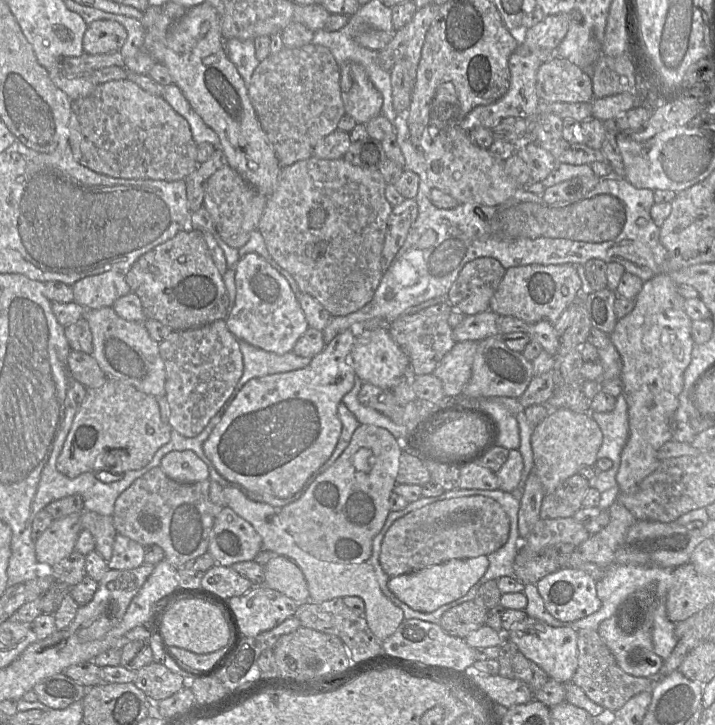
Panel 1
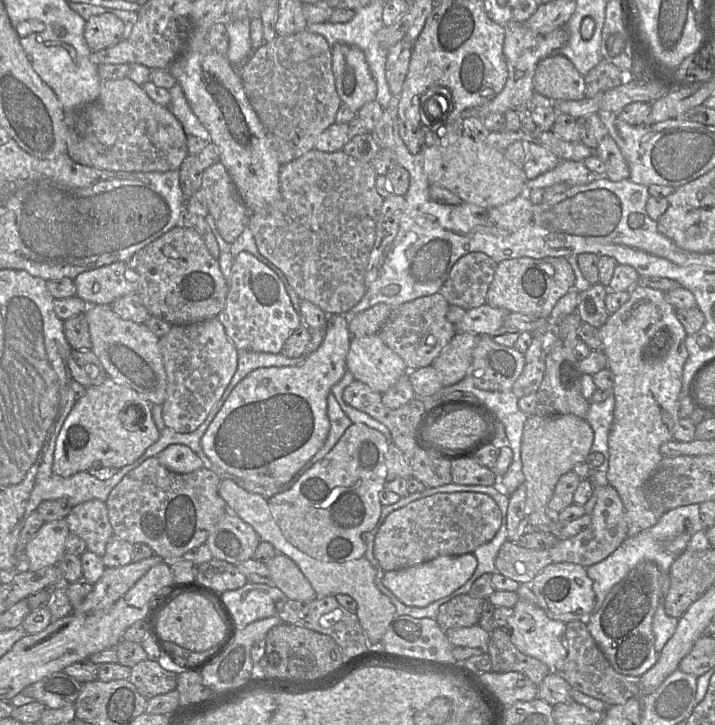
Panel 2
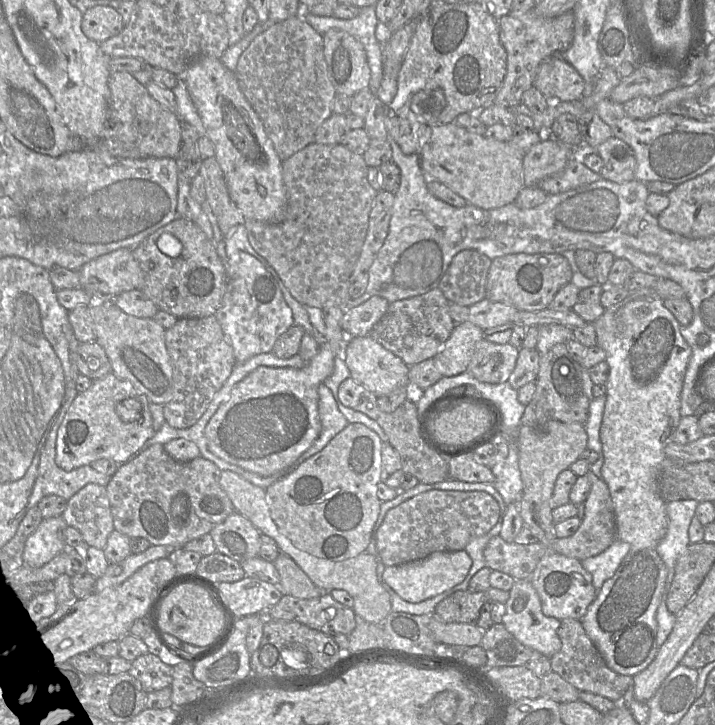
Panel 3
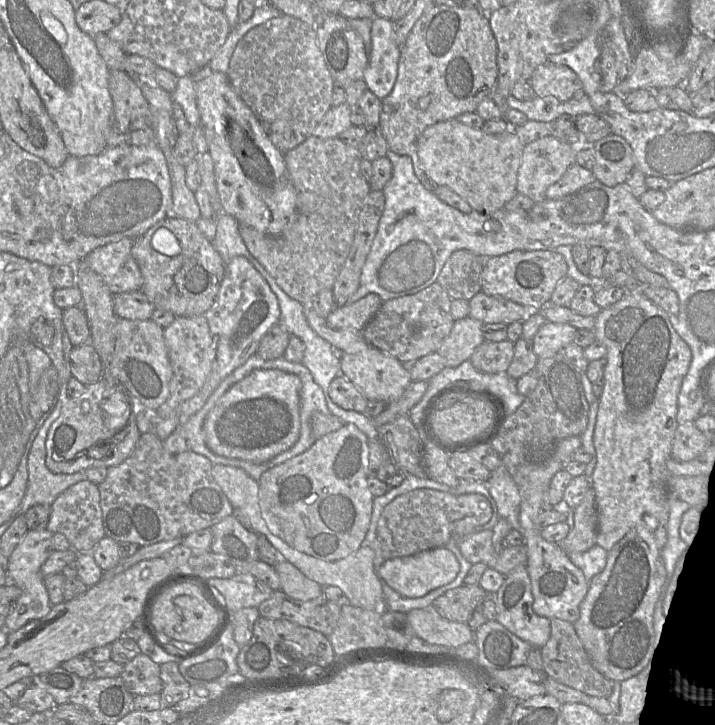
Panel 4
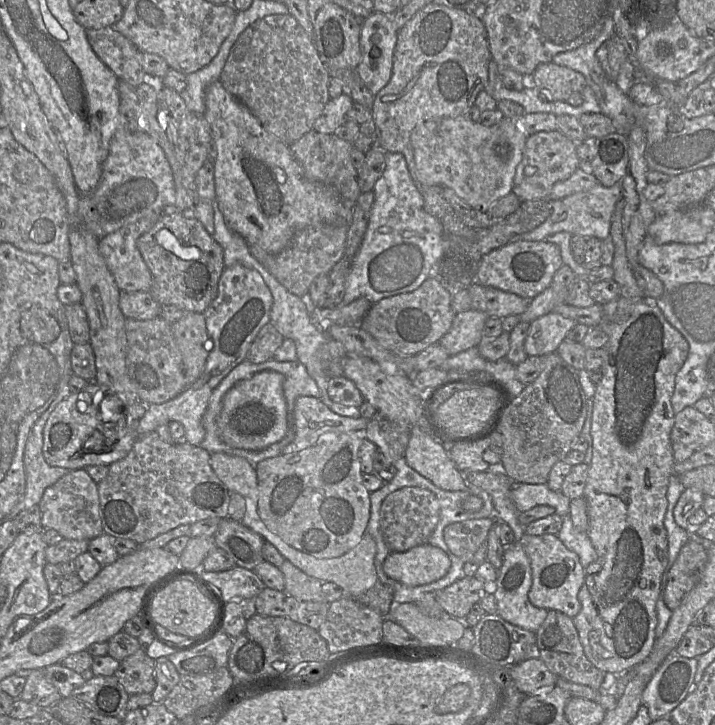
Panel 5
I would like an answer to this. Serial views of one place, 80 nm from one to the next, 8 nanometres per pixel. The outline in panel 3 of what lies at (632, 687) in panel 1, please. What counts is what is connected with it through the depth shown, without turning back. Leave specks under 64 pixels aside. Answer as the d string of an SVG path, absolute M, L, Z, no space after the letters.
M572 618L560 620L558 636L562 646L556 654L550 657L552 671L579 691L594 693L620 704L620 699L629 687L633 686L633 676L618 674L607 666L594 643L587 636L580 620Z

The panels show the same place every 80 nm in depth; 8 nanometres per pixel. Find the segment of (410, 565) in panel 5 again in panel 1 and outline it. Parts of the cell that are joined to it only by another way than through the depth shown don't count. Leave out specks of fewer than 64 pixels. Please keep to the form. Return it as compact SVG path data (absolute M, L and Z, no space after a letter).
M485 555L452 559L412 573L390 577L387 585L393 594L415 611L430 613L466 595L480 581L488 567L489 560Z

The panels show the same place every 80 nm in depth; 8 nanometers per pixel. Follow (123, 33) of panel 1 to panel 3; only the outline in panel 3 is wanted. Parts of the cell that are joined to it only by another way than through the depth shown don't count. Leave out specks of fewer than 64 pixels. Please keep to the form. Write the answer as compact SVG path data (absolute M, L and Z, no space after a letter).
M97 5L82 15L82 32L99 44L118 35L123 28L121 15L110 6Z

